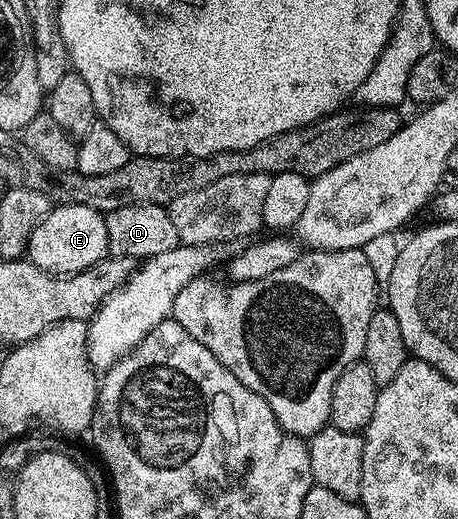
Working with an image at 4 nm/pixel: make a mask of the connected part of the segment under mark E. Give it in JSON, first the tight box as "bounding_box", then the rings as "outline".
{"bounding_box":[26,204,110,276],"outline":[[[84,204],[55,205],[48,216],[36,224],[36,232],[32,232],[26,254],[29,262],[49,274],[65,276],[84,272],[110,254],[106,215],[96,208],[84,208]]]}

